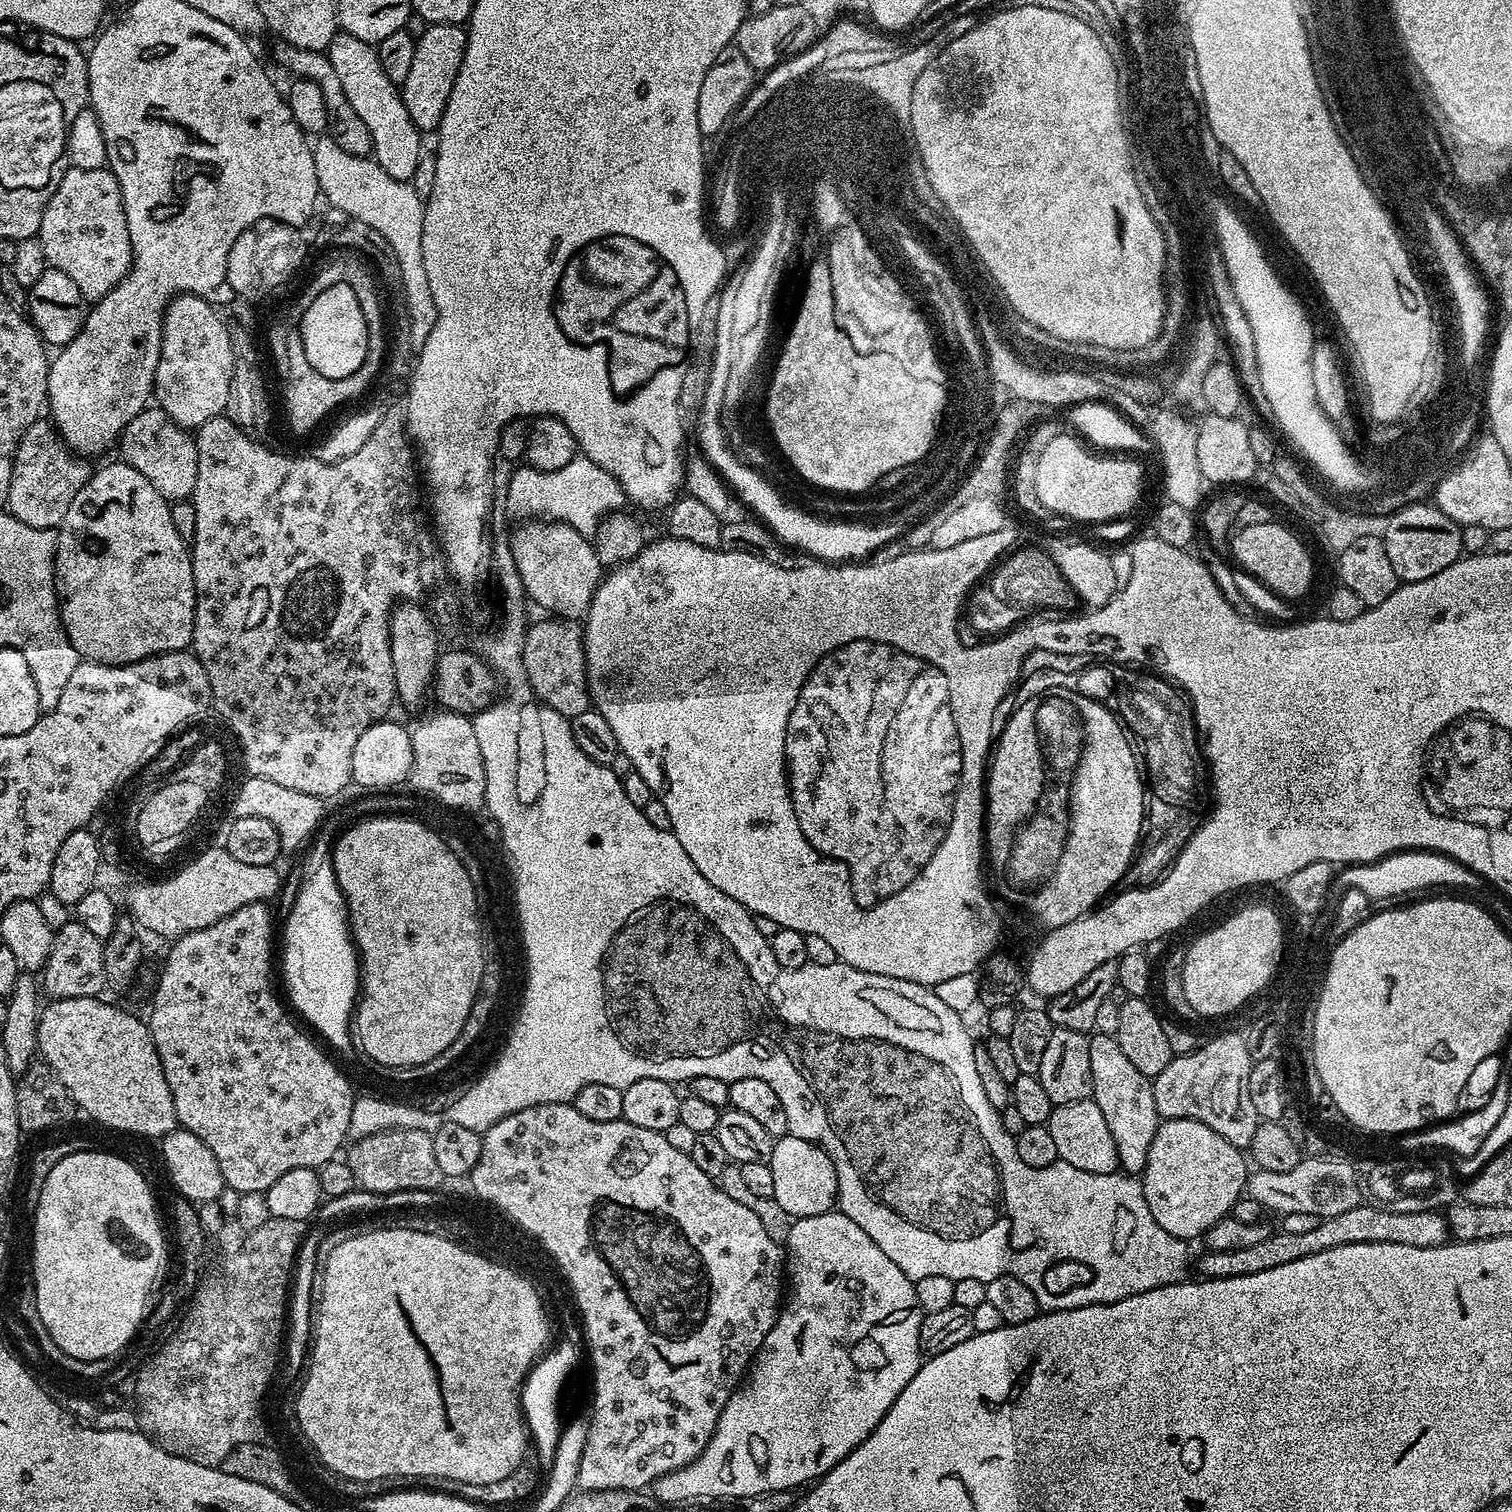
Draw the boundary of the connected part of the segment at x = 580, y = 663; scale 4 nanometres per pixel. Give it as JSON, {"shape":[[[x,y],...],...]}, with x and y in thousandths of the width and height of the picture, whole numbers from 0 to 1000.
{"shape":[[[357,409],[360,410],[350,412],[345,421],[344,441],[346,449],[356,465],[376,475],[385,472],[390,468],[386,417],[380,410]]]}

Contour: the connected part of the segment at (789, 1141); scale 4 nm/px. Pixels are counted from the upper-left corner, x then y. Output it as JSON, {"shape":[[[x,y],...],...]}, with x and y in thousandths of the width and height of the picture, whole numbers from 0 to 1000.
{"shape":[[[525,751],[517,751],[511,757],[511,776],[512,776],[512,793],[520,803],[524,806],[540,804],[551,801],[554,796],[554,779],[552,769],[542,757],[536,757]]]}

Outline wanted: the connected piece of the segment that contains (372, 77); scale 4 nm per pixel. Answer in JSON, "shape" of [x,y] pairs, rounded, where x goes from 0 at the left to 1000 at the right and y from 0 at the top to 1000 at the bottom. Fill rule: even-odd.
{"shape":[[[225,20],[218,28],[216,36],[218,44],[221,44],[221,49],[224,49],[224,54],[226,54],[226,60],[231,70],[234,70],[242,86],[245,86],[245,105],[253,110],[258,118],[272,120],[279,100],[279,88],[274,83],[269,73],[267,66],[265,64],[265,58],[258,54],[258,52],[255,52],[255,48],[253,47],[253,41],[250,41],[248,31],[239,28],[239,25],[234,25],[234,22]]]}

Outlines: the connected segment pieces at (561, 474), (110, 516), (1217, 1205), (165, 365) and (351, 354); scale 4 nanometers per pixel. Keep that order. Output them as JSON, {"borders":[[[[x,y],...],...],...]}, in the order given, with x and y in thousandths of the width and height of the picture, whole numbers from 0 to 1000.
{"borders":[[[[385,300],[366,312],[344,309],[336,317],[336,331],[344,336],[349,336],[350,342],[370,344],[371,347],[380,348],[386,354],[391,355],[399,342],[413,335],[414,329],[407,317]]],[[[76,306],[77,307],[71,307],[69,310],[66,310],[59,314],[58,317],[54,321],[54,324],[52,324],[52,327],[49,329],[49,332],[46,332],[46,337],[44,337],[44,343],[40,345],[38,353],[38,365],[37,365],[37,393],[39,395],[39,405],[40,411],[42,412],[43,418],[48,425],[50,430],[56,437],[62,439],[88,439],[92,437],[96,437],[98,434],[106,434],[108,431],[120,431],[126,427],[127,417],[128,417],[128,406],[130,405],[130,388],[128,388],[128,380],[127,379],[127,368],[126,367],[125,360],[118,353],[118,351],[115,351],[115,343],[114,342],[114,333],[107,329],[107,327],[104,327],[104,324],[102,324],[102,321],[99,321],[99,319],[97,319],[97,316],[94,316],[94,313],[91,313],[91,311],[87,310],[85,307],[81,306]]],[[[784,739],[770,741],[763,750],[763,755],[761,755],[761,763],[758,763],[755,776],[758,798],[761,798],[763,808],[771,816],[788,821],[790,817],[796,818],[803,808],[814,802],[823,790],[826,774],[823,763],[800,747],[800,745]]],[[[118,194],[113,197],[107,211],[102,265],[112,277],[125,284],[133,283],[150,269],[153,247],[152,224],[151,214],[146,212],[142,205],[140,198]]],[[[224,188],[213,192],[198,210],[197,214],[202,237],[210,247],[216,247],[216,250],[229,250],[229,247],[234,247],[234,245],[239,242],[243,233],[243,214],[231,189]]]]}

